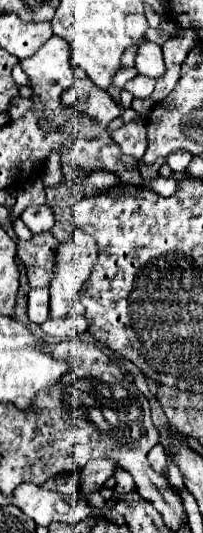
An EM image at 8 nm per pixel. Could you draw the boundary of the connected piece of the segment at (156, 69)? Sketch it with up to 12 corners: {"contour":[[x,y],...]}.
{"contour":[[142,41],[134,67],[140,75],[164,75],[162,47]]}

